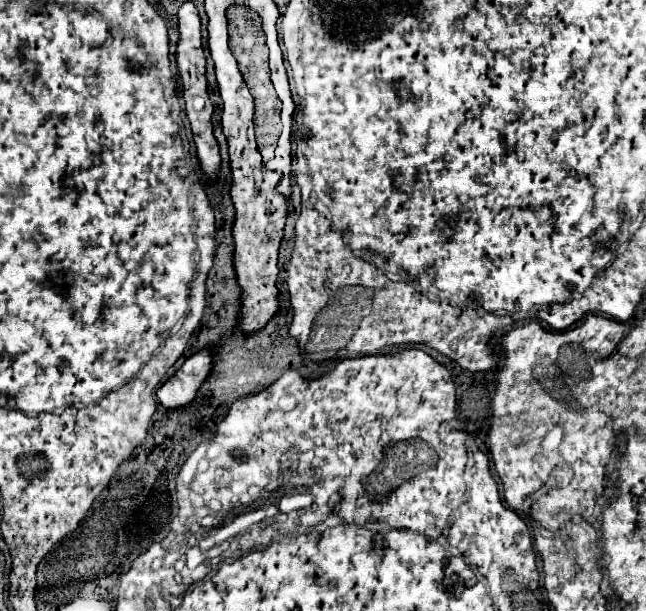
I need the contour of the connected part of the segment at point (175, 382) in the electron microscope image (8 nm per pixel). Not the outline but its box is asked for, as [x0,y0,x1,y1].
[157,350,213,408]

